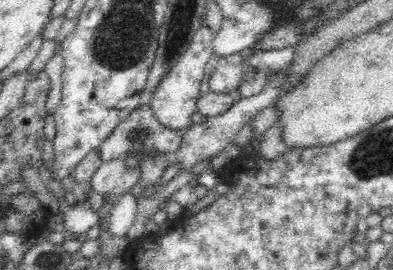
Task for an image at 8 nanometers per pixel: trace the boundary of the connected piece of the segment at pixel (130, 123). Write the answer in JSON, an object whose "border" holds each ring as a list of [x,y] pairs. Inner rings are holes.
{"border":[[[148,101],[148,103],[138,105],[135,110],[132,110],[131,114],[124,121],[120,121],[112,129],[112,133],[99,145],[100,163],[105,164],[120,158],[122,160],[136,158],[136,164],[138,164],[144,156],[149,156],[154,152],[156,154],[173,154],[179,150],[180,144],[183,143],[184,132],[176,131],[171,127],[164,127],[156,119],[151,102]]]}

